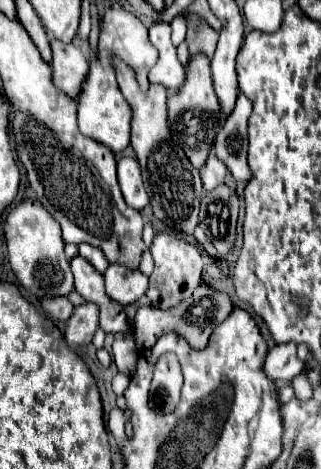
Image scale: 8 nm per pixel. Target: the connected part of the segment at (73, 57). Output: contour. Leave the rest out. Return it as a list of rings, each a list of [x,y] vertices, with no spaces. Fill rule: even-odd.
[[[51,41],[51,49],[53,49],[53,61],[51,61],[53,83],[63,93],[77,99],[83,89],[85,77],[89,73],[87,57],[73,43],[67,45],[61,41]]]

